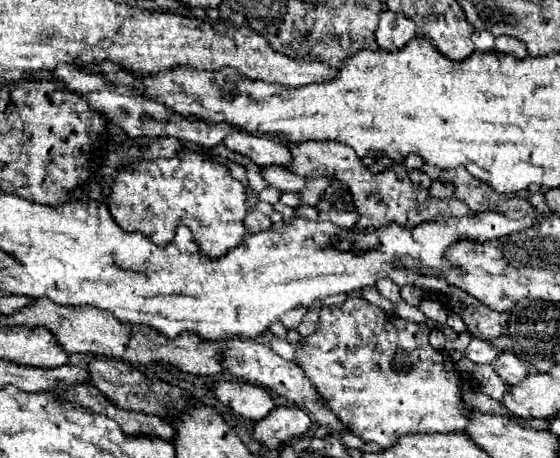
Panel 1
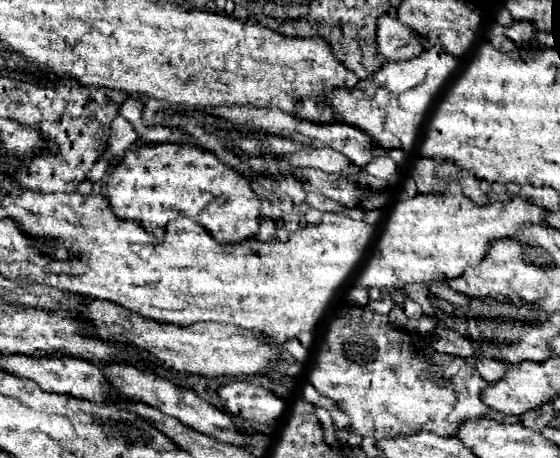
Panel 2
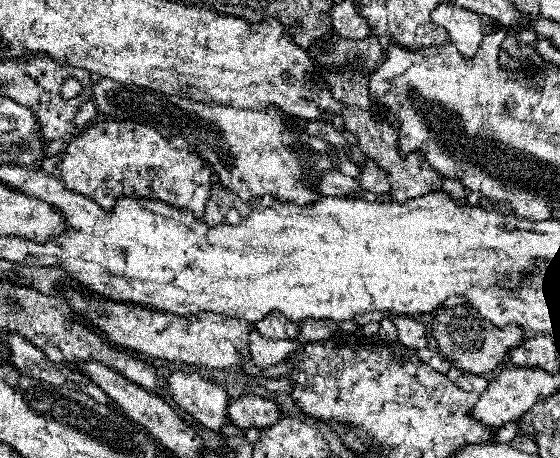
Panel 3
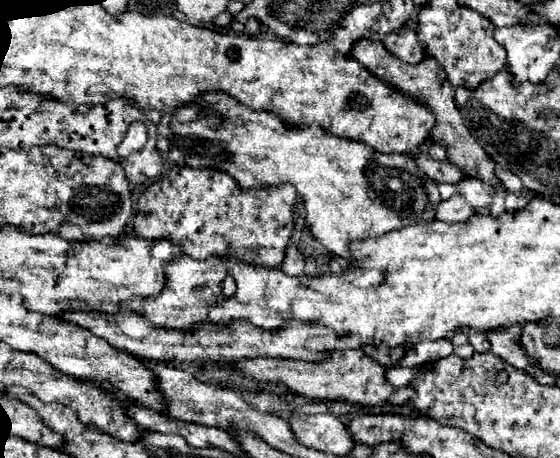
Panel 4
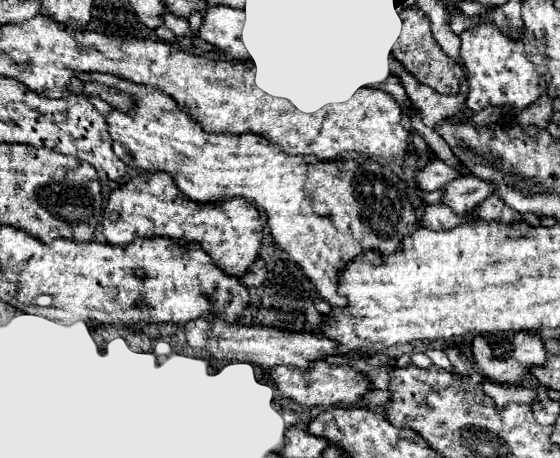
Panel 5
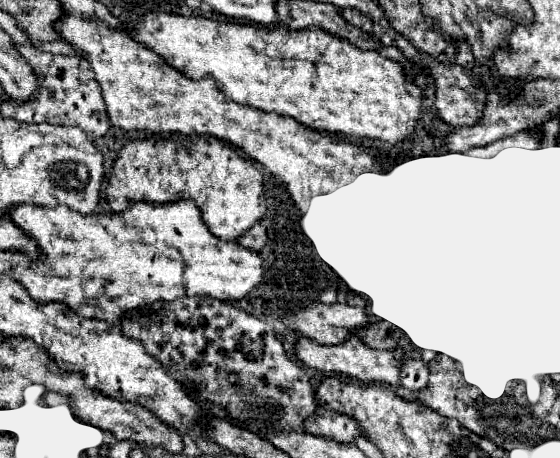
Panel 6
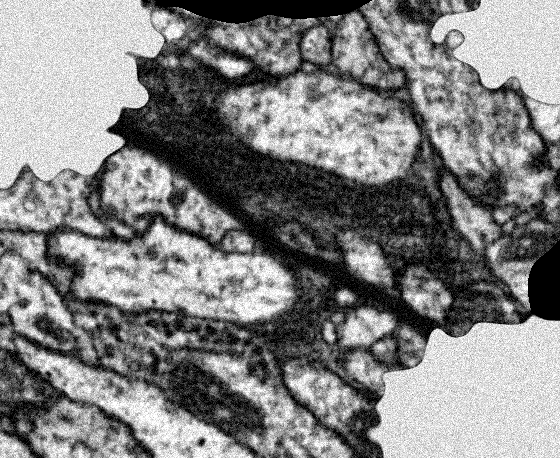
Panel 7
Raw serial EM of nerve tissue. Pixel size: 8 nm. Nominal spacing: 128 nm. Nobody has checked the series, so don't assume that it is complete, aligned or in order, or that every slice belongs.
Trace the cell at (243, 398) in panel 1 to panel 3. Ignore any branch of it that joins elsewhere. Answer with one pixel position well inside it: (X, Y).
(206, 402)

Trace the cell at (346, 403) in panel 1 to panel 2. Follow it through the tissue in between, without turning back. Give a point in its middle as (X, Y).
(390, 382)

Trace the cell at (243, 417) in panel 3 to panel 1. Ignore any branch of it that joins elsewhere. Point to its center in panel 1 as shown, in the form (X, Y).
(282, 424)

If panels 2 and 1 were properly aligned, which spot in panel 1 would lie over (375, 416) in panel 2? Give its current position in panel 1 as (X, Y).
(419, 428)

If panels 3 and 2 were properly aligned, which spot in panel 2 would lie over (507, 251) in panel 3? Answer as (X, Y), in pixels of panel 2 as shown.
(541, 236)

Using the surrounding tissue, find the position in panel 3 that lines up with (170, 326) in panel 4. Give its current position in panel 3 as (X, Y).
(81, 276)

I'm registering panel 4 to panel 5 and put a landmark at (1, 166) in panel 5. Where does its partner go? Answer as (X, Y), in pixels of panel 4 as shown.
(32, 174)

